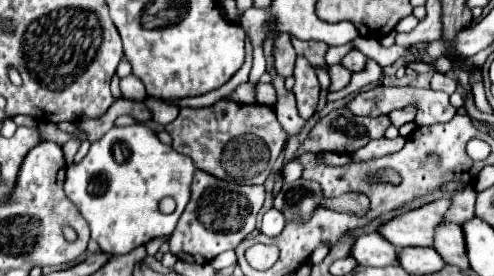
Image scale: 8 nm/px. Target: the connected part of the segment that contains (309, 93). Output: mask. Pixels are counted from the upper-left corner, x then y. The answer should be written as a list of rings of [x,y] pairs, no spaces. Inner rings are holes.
[[[298,56],[296,68],[294,68],[294,96],[298,102],[298,114],[304,120],[310,120],[316,112],[318,98],[320,98],[320,82],[316,76],[316,70],[302,58]]]

